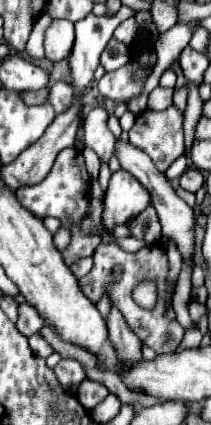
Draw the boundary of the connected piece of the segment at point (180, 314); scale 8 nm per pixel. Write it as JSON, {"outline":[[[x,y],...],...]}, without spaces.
{"outline":[[[183,260],[182,268],[179,274],[179,281],[175,287],[175,295],[173,295],[173,309],[177,313],[177,321],[187,329],[193,321],[187,313],[187,301],[189,301],[189,293],[191,293],[191,261]]]}

